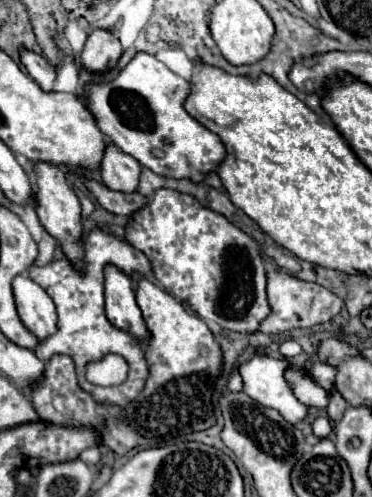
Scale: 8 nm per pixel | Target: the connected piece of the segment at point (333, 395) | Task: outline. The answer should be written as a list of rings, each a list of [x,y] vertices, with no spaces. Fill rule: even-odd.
[[[336,390],[330,392],[330,404],[328,404],[326,410],[328,410],[328,418],[330,420],[334,420],[334,422],[342,420],[342,414],[346,410],[346,400],[342,398],[340,392],[336,392]]]

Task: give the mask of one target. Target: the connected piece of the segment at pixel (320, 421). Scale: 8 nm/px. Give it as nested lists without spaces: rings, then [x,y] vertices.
[[[324,416],[316,418],[316,420],[312,422],[312,432],[314,432],[318,438],[326,438],[326,436],[330,436],[330,432],[332,432],[330,420],[328,420],[328,418],[324,418]]]

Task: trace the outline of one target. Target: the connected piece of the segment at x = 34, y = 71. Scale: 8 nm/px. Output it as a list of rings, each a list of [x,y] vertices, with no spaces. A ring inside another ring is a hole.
[[[22,50],[22,64],[26,66],[28,74],[38,82],[38,86],[44,92],[52,92],[54,90],[54,80],[56,80],[56,68],[46,62],[42,56]]]

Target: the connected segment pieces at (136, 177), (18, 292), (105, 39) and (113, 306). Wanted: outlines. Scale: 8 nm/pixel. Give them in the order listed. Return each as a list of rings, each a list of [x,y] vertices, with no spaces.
[[[110,144],[102,160],[102,182],[118,192],[136,192],[140,182],[140,164],[118,146]]]
[[[16,276],[12,282],[14,288],[14,298],[16,298],[16,308],[18,308],[18,316],[22,320],[22,324],[38,338],[38,342],[42,344],[42,340],[46,340],[48,336],[52,336],[58,330],[58,316],[56,316],[56,308],[54,302],[50,300],[50,296],[44,292],[44,288],[40,288],[36,282],[32,282],[28,276]]]
[[[94,30],[80,54],[80,66],[88,72],[102,74],[116,66],[118,58],[122,54],[120,42],[106,30]]]
[[[114,264],[104,268],[104,298],[106,316],[116,326],[134,334],[142,344],[148,342],[148,330],[142,320],[142,312],[134,300],[132,280]]]

